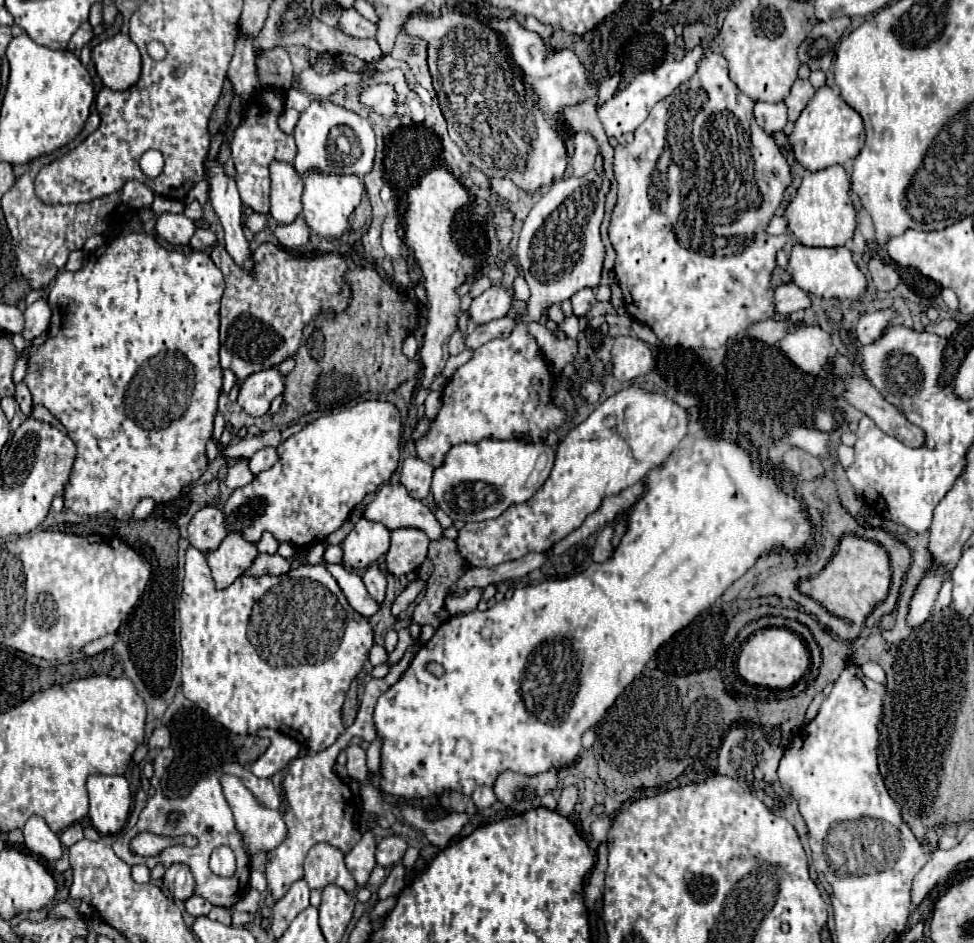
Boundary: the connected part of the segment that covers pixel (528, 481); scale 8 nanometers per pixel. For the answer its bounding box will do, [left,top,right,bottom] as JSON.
[431,439,555,521]

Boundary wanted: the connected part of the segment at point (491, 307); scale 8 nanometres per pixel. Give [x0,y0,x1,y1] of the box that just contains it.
[469,263,517,325]

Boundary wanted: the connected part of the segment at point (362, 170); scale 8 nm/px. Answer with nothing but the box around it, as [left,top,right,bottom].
[293,101,375,177]

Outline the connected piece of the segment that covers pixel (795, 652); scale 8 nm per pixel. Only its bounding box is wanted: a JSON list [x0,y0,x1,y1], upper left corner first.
[737,627,809,689]

